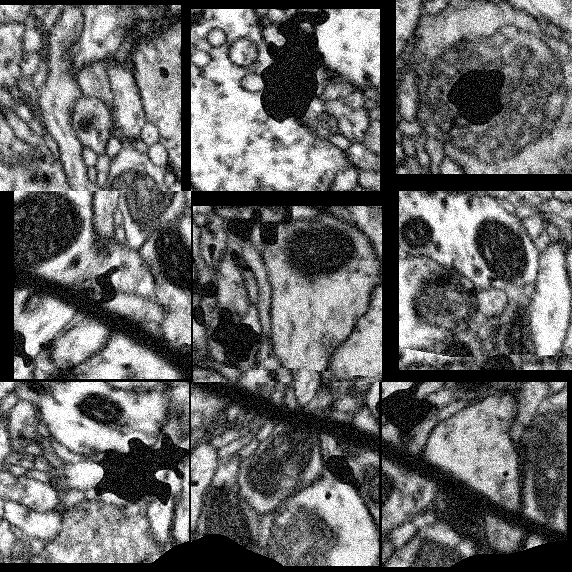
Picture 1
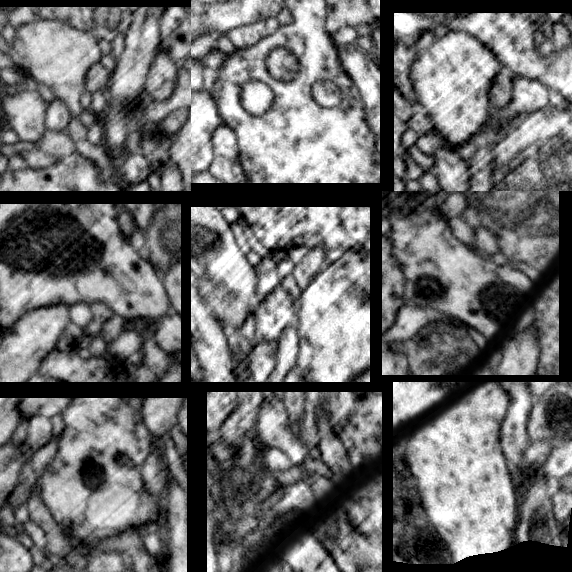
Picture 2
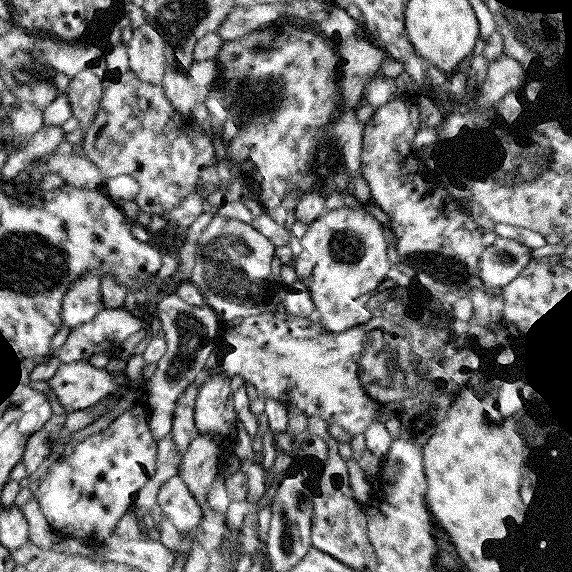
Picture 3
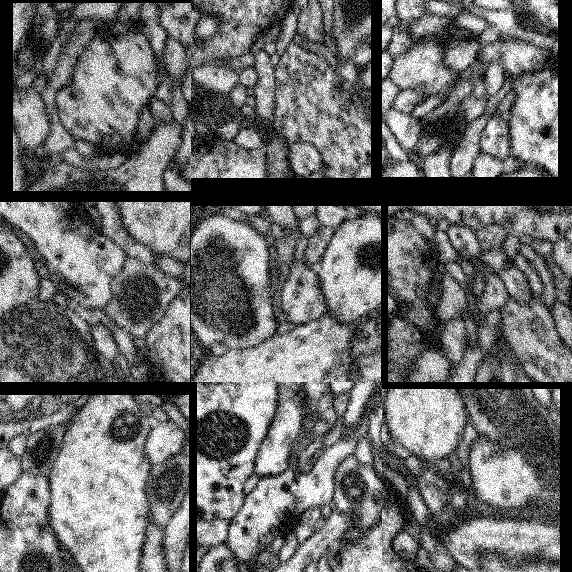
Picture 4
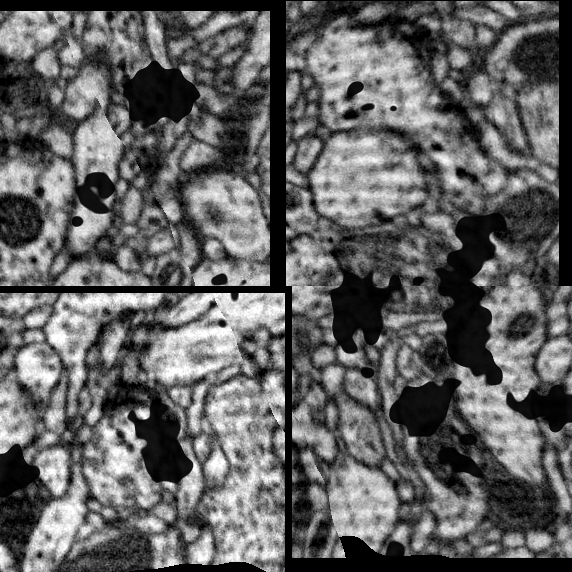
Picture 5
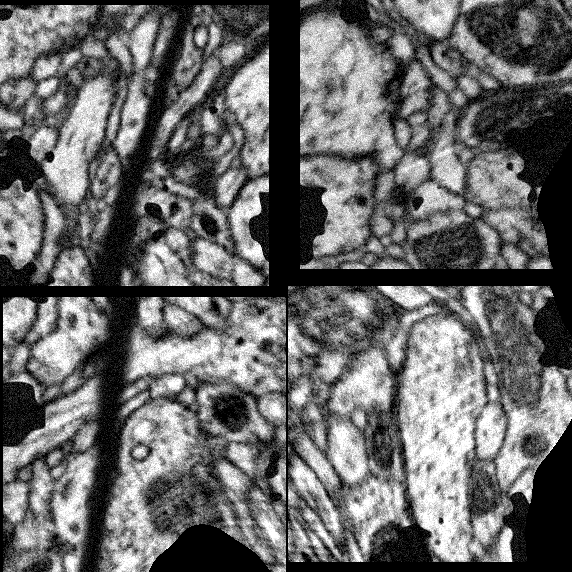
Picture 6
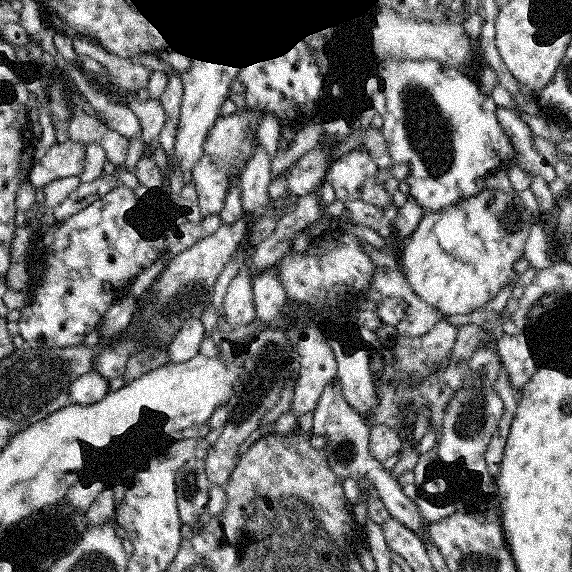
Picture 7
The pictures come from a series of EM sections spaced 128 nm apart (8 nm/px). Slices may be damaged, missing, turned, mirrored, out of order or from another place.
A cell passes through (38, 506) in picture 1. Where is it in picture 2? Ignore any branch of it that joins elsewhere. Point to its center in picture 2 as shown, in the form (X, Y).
(0, 554)

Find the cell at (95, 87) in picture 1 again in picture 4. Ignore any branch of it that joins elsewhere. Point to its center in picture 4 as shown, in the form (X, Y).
(311, 24)

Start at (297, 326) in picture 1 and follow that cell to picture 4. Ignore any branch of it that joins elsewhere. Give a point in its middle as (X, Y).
(368, 265)

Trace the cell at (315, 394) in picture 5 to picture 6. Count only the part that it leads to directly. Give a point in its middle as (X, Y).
(273, 531)

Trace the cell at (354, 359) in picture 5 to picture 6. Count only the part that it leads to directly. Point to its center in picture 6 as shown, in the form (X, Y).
(302, 444)

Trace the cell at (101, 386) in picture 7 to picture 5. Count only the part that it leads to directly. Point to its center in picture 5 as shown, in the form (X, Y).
(39, 365)

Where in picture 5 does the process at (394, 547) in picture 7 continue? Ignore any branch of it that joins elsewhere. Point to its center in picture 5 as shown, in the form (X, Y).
(363, 388)

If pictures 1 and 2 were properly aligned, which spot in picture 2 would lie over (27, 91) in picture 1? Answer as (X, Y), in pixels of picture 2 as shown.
(83, 102)

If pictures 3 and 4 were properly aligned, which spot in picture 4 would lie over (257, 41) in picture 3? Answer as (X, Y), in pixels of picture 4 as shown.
(413, 33)

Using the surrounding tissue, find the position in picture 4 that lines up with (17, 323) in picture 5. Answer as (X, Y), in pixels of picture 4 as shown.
(210, 529)

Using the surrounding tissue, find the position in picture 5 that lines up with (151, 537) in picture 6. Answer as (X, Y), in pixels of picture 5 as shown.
(248, 522)

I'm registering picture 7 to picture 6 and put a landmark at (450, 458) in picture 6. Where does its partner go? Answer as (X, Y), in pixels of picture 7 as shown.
(545, 503)

